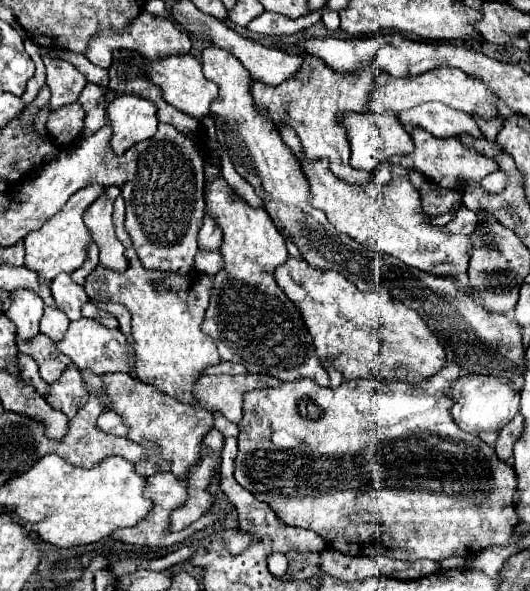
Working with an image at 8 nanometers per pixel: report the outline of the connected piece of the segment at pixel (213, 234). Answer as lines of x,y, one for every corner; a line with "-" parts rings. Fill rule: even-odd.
205,216
203,228
199,230
199,236
197,236
199,248
201,250
219,250
221,242
223,242
223,234
219,230
221,228
215,224
215,220
211,216

